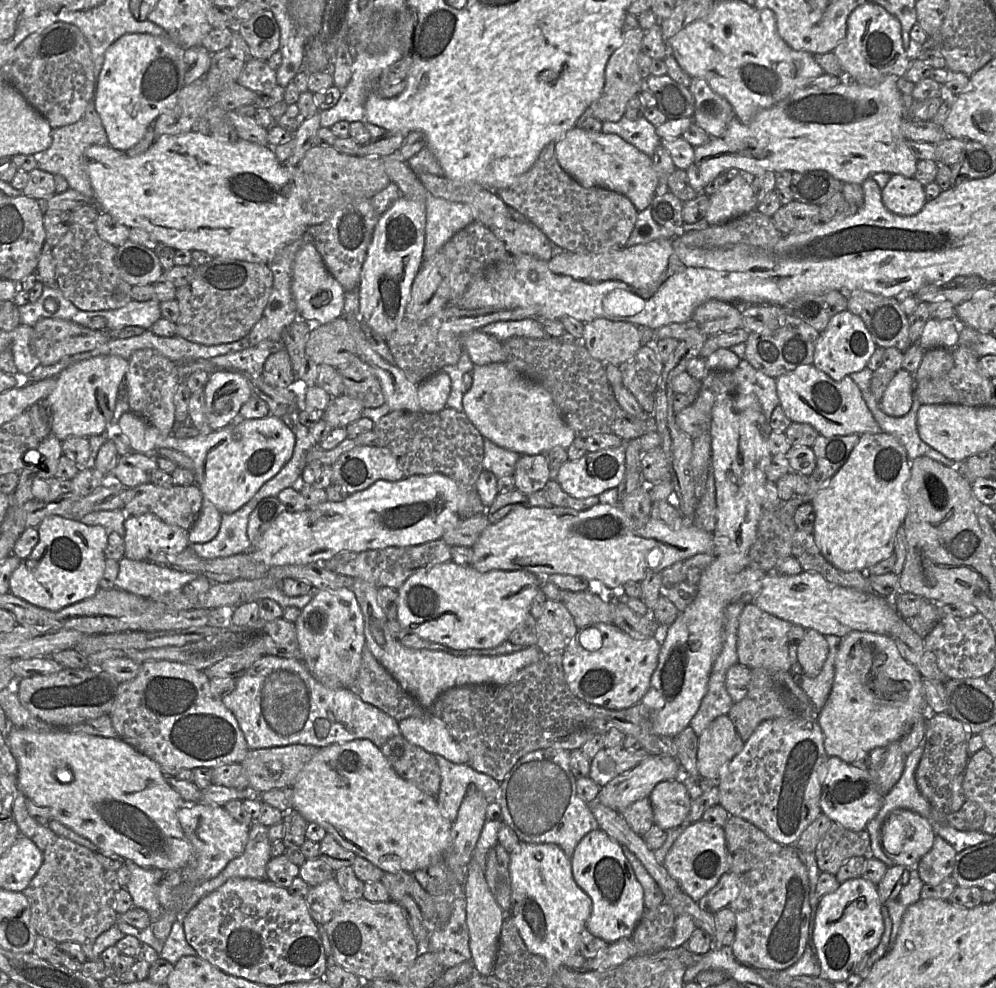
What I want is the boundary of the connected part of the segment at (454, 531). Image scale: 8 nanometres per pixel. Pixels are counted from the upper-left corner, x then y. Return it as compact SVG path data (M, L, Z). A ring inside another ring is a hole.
M486 512L475 514L446 530L441 539L449 546L472 547L489 524Z

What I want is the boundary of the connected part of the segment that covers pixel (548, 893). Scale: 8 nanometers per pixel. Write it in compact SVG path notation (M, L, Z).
M521 843L517 851L510 853L509 872L511 877L511 900L508 916L514 922L519 934L530 953L543 957L548 965L553 969L564 966L565 961L579 951L581 932L586 928L586 922L590 916L592 901L590 897L577 885L573 878L571 859L566 856L564 851L556 844L542 843L529 844Z

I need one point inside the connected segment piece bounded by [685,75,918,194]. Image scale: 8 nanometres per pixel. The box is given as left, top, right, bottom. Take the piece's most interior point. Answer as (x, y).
(852, 130)

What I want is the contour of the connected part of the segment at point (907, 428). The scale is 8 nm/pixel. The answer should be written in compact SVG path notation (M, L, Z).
M865 367L863 370L851 373L849 376L858 385L863 399L882 431L893 435L901 442L911 462L919 456L927 456L947 467L954 466L956 461L945 457L920 438L917 430L917 412L922 403L915 394L913 394L912 407L907 414L901 417L889 416L882 411L880 402L875 399L871 392L870 380L872 374L873 371Z

